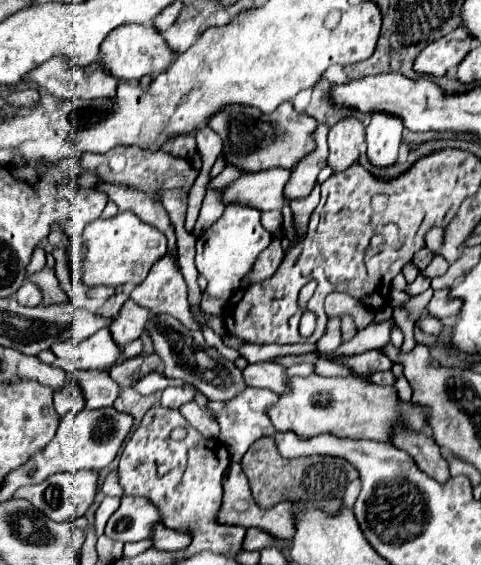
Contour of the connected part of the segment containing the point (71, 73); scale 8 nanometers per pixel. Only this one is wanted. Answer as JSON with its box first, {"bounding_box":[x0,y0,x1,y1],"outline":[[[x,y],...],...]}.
{"bounding_box":[21,58,117,100],"outline":[[[51,58],[39,68],[31,70],[21,84],[37,84],[45,94],[51,94],[59,100],[71,98],[111,98],[117,90],[117,80],[105,70],[85,74],[83,68],[67,68],[63,58]]]}

